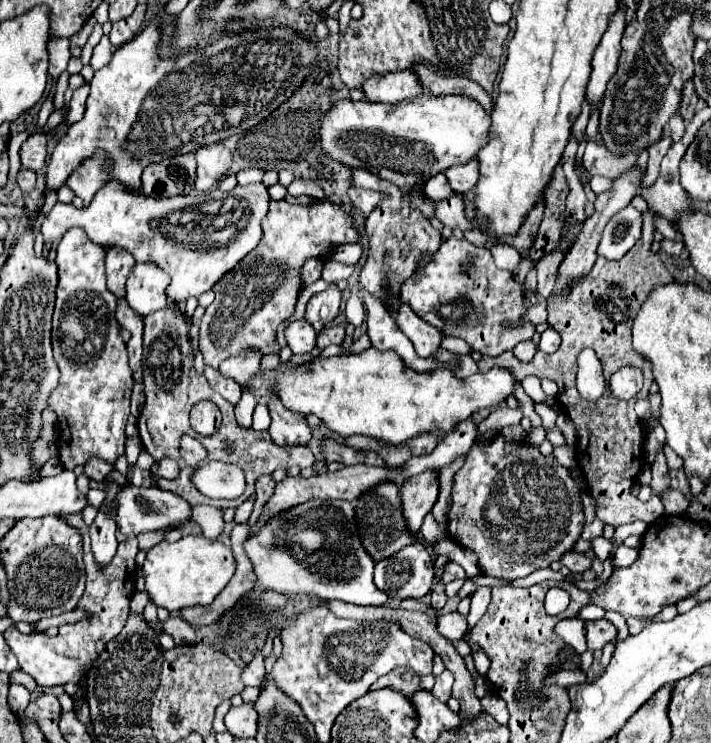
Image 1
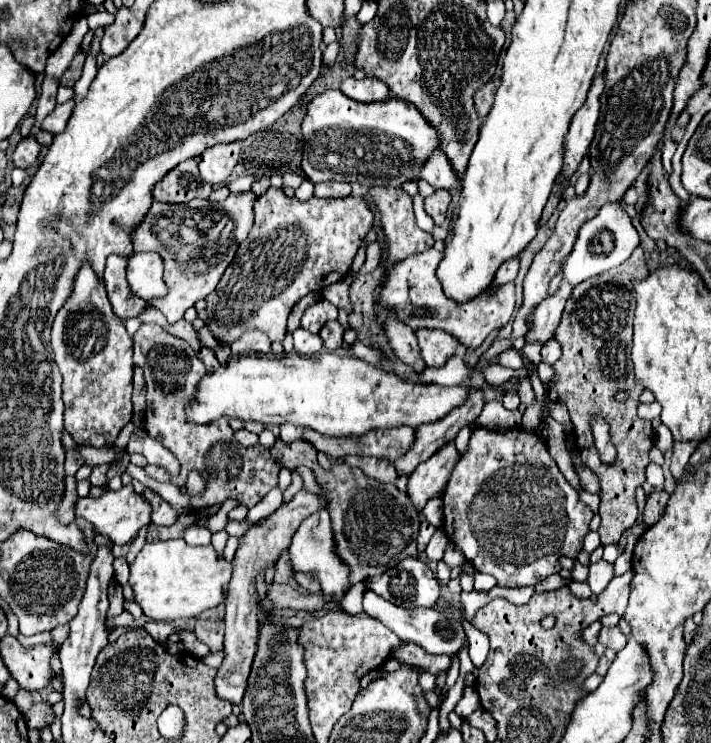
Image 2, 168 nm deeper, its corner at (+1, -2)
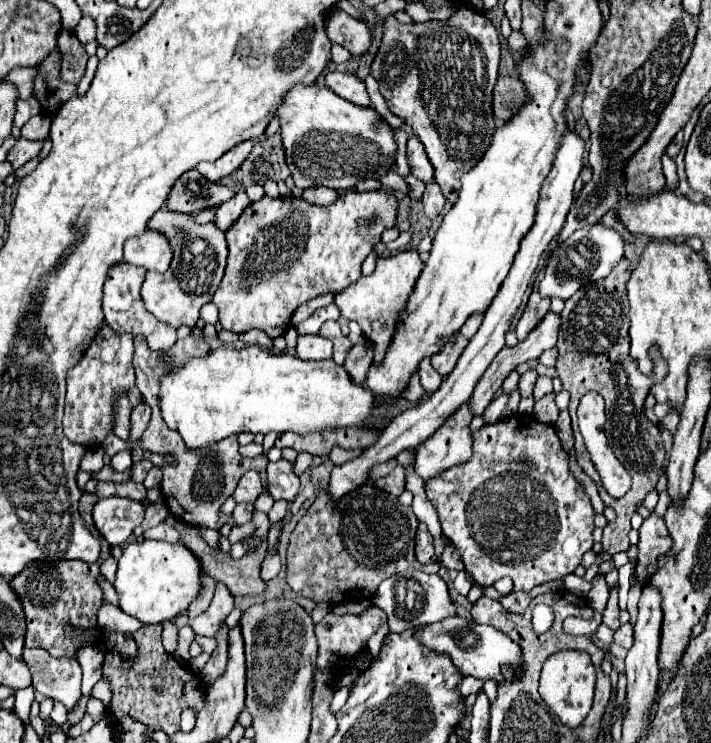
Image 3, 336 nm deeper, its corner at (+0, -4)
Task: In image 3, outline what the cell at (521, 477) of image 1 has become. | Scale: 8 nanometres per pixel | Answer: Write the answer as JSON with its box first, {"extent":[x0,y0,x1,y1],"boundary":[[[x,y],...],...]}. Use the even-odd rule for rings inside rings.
{"extent":[425,415,595,591],"boundary":[[[515,415],[475,431],[469,463],[455,465],[433,477],[425,483],[425,491],[439,513],[443,535],[461,553],[465,571],[469,571],[479,585],[493,585],[497,579],[511,577],[513,591],[531,591],[541,583],[573,573],[583,553],[593,547],[591,531],[595,527],[595,511],[591,501],[569,473],[569,455],[561,447],[555,429],[539,423],[535,417]]]}

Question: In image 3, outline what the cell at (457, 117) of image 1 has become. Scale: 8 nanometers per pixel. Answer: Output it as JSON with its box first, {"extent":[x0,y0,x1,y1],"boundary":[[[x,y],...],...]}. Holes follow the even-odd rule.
{"extent":[277,71,397,191],"boundary":[[[337,71],[327,73],[325,83],[327,87],[295,85],[277,111],[287,165],[295,185],[299,189],[331,187],[347,191],[355,189],[359,181],[381,179],[387,171],[393,171],[397,159],[395,129],[369,107],[371,99],[365,83],[351,73]]]}

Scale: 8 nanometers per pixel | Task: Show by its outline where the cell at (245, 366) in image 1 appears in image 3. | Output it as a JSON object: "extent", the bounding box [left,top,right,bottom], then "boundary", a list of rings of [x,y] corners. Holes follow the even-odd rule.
{"extent":[239,329,273,349],"boundary":[[[259,329],[241,333],[241,335],[239,335],[239,341],[245,343],[245,345],[261,345],[261,347],[265,347],[265,349],[271,349],[271,347],[273,347],[273,341],[271,341],[267,335],[263,335],[263,331],[259,331]]]}

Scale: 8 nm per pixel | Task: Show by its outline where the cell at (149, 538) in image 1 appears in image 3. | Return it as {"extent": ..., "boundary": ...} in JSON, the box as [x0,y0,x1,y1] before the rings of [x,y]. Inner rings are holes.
{"extent":[233,469,261,503],"boundary":[[[249,469],[249,471],[241,477],[241,481],[239,481],[239,485],[237,485],[235,493],[233,493],[233,499],[235,499],[237,503],[255,503],[255,499],[259,497],[259,493],[261,493],[259,473],[253,471],[253,469]]]}

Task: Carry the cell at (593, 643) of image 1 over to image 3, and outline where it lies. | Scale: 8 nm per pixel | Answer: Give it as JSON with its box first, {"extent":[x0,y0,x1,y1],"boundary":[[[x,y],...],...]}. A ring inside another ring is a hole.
{"extent":[613,625,633,649],"boundary":[[[621,625],[615,635],[613,635],[613,641],[625,649],[631,649],[633,645],[633,627],[631,625]]]}

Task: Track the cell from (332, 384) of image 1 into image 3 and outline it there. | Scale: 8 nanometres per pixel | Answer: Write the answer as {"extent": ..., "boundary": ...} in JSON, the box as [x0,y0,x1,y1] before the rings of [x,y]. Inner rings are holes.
{"extent":[159,347,377,449],"boundary":[[[217,347],[213,351],[209,351],[207,357],[203,359],[191,359],[183,369],[179,371],[171,371],[167,373],[163,379],[161,379],[161,391],[159,391],[159,399],[161,399],[161,411],[163,411],[163,419],[165,423],[171,427],[171,429],[177,429],[183,437],[183,441],[187,443],[189,449],[197,449],[197,447],[207,447],[207,445],[213,445],[229,435],[237,435],[237,433],[269,433],[269,431],[275,431],[275,433],[285,433],[285,431],[293,431],[293,433],[323,433],[323,431],[331,431],[331,429],[347,429],[347,427],[361,427],[367,419],[371,419],[377,411],[377,401],[375,401],[375,395],[373,391],[365,389],[363,385],[355,383],[351,379],[351,375],[347,375],[345,367],[343,365],[337,365],[333,359],[325,359],[325,361],[303,361],[299,357],[293,357],[293,355],[271,355],[259,347],[247,347],[247,349],[241,349],[241,351],[233,351],[231,347]]]}

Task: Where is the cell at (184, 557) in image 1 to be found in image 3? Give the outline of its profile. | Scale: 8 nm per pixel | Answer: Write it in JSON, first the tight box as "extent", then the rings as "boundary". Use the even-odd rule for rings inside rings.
{"extent":[115,539,203,623],"boundary":[[[145,539],[143,543],[131,543],[125,547],[123,557],[119,559],[115,589],[119,595],[119,607],[143,621],[163,623],[177,617],[183,609],[189,607],[203,591],[203,569],[199,557],[185,547],[183,543],[165,543],[157,539]]]}

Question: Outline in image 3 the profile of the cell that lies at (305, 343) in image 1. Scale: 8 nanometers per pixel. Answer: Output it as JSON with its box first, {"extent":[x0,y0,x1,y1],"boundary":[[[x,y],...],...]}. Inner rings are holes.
{"extent":[297,335,333,361],"boundary":[[[299,335],[297,339],[297,357],[303,361],[331,359],[333,343],[321,335]]]}

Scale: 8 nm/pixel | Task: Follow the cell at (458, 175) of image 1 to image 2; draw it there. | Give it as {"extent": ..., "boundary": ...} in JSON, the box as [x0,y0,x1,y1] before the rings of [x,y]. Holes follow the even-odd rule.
{"extent":[418,151,460,191],"boundary":[[[434,151],[426,159],[426,163],[422,165],[422,169],[418,173],[418,179],[430,183],[436,189],[448,189],[448,191],[460,189],[460,179],[454,177],[454,173],[450,169],[450,161],[446,161],[442,151]]]}

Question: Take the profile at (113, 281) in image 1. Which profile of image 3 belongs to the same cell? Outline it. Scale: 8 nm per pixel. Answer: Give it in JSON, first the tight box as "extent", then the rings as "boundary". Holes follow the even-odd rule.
{"extent":[103,263,177,351],"boundary":[[[117,263],[109,267],[109,275],[105,281],[105,295],[103,295],[103,313],[105,313],[105,321],[111,329],[115,329],[117,333],[131,333],[131,335],[143,335],[147,337],[147,343],[153,351],[163,351],[169,349],[177,337],[175,337],[175,327],[157,321],[143,305],[141,299],[141,285],[145,279],[145,269],[141,267],[133,267],[127,263]]]}

